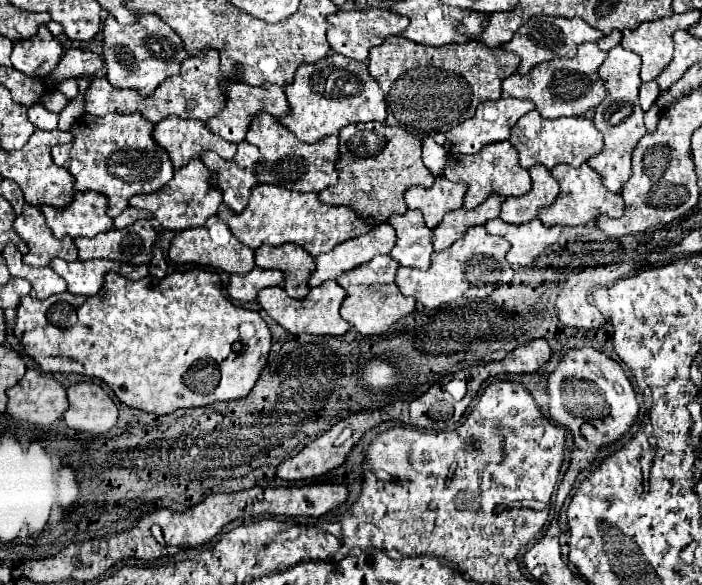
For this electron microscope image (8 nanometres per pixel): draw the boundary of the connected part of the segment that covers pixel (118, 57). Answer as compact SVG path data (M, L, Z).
M140 13L138 21L132 25L122 25L108 15L104 23L106 77L118 89L136 89L142 97L148 97L164 79L178 75L182 61L188 57L182 39L158 15Z

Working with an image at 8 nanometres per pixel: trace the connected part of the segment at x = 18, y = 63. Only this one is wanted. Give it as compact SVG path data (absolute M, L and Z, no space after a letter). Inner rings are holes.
M40 27L40 31L30 37L22 39L12 49L12 67L30 75L48 75L62 57L64 49L60 41L48 31L48 27Z

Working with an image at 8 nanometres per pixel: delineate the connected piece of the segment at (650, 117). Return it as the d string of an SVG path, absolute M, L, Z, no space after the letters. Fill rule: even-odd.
M654 105L650 111L644 113L644 125L646 125L646 131L656 131L658 127L658 119L660 119L660 109Z

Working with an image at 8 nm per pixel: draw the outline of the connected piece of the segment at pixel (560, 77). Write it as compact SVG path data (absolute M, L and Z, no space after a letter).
M582 43L578 47L578 55L574 59L554 59L550 63L542 63L534 67L528 75L510 75L502 81L502 91L506 97L530 99L536 105L536 111L544 117L580 117L590 109L598 107L598 103L606 97L606 85L602 83L598 69L604 63L606 53L598 49L596 43Z

